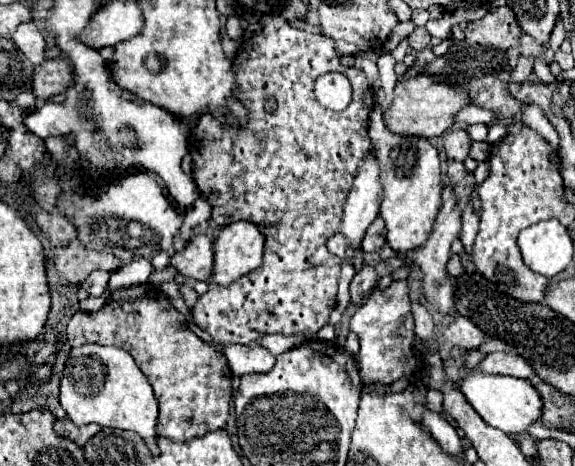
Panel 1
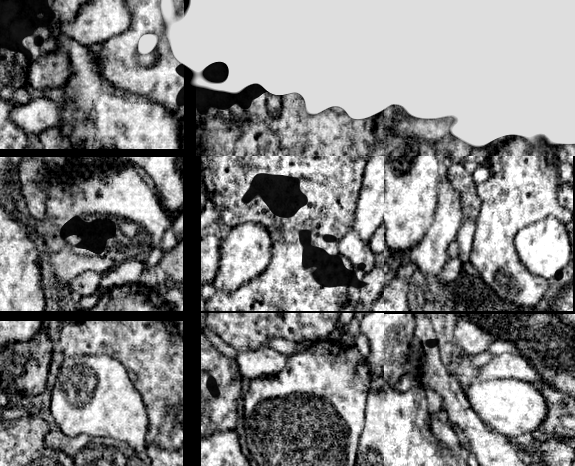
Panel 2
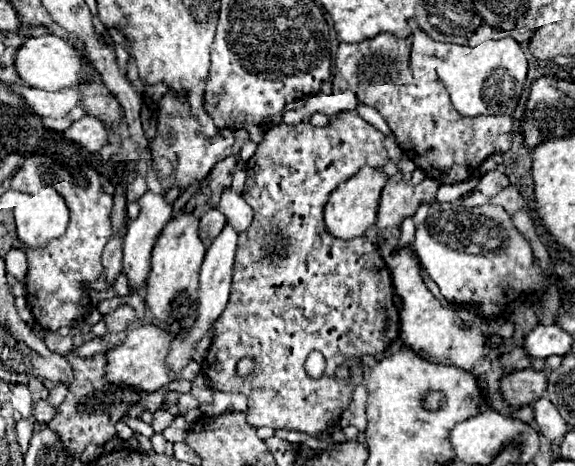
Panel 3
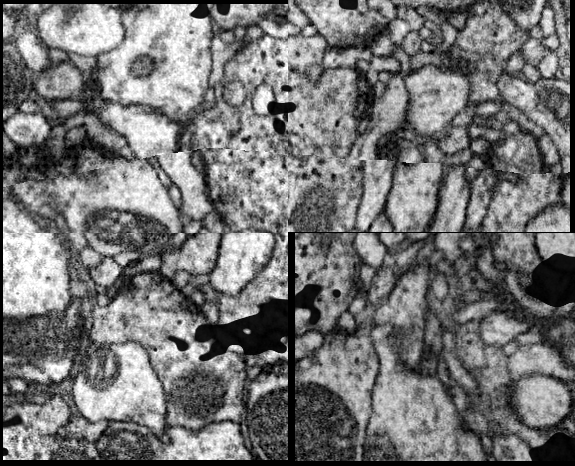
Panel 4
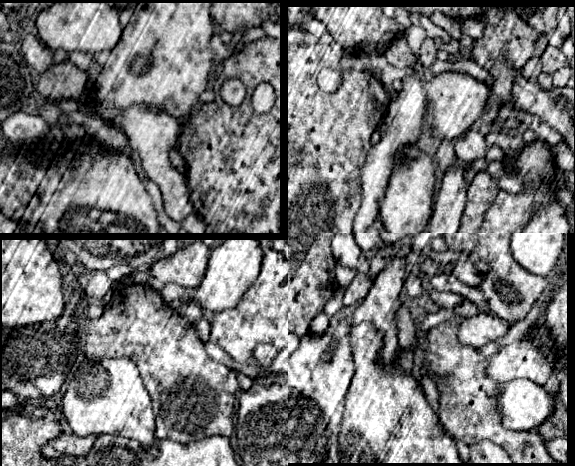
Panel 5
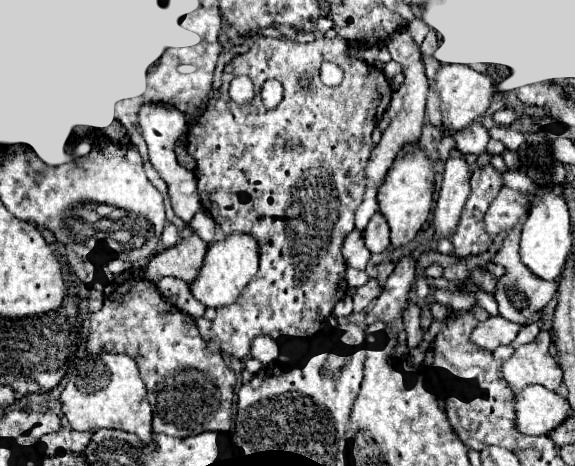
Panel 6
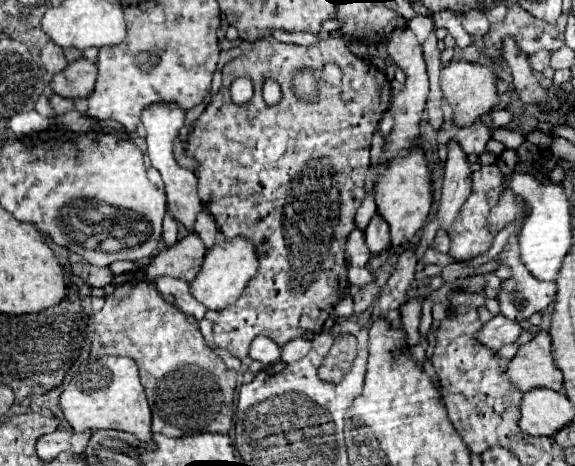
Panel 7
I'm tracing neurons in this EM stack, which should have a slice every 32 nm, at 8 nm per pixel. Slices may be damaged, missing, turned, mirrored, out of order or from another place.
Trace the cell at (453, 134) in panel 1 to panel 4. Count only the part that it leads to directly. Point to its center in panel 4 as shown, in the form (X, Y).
(458, 140)

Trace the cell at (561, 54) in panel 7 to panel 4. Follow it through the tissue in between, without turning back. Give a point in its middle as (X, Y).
(532, 51)

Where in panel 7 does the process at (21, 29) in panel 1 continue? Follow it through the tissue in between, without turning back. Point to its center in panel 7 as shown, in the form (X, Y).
(53, 60)

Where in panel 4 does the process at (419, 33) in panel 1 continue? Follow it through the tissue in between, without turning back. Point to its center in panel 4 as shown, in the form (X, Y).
(412, 44)

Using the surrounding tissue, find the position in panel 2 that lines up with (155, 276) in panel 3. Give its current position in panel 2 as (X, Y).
(428, 185)

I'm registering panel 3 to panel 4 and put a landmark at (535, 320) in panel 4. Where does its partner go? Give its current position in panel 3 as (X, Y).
(47, 142)

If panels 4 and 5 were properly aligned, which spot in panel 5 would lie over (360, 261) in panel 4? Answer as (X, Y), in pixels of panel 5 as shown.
(334, 263)

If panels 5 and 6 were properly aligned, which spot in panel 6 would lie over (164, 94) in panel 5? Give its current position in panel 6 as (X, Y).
(172, 91)

